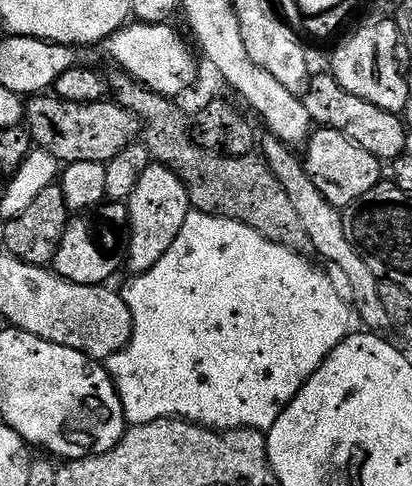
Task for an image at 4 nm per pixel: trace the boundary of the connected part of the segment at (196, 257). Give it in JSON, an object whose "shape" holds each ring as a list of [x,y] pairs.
{"shape":[[[189,212],[186,223],[182,223],[182,231],[178,239],[150,267],[150,271],[137,273],[131,278],[122,296],[126,307],[130,307],[132,316],[132,338],[130,343],[122,351],[115,353],[110,361],[110,372],[113,383],[119,390],[121,405],[124,408],[124,417],[129,426],[145,425],[151,421],[157,421],[163,417],[175,417],[182,421],[190,421],[193,425],[203,425],[206,429],[258,429],[267,431],[273,423],[282,415],[285,407],[298,395],[298,391],[318,371],[320,364],[349,336],[353,328],[354,313],[349,302],[338,299],[334,287],[330,287],[330,279],[323,268],[315,269],[308,262],[307,256],[294,252],[292,249],[282,247],[273,241],[267,241],[258,231],[246,227],[237,221],[211,217],[205,213]]]}

